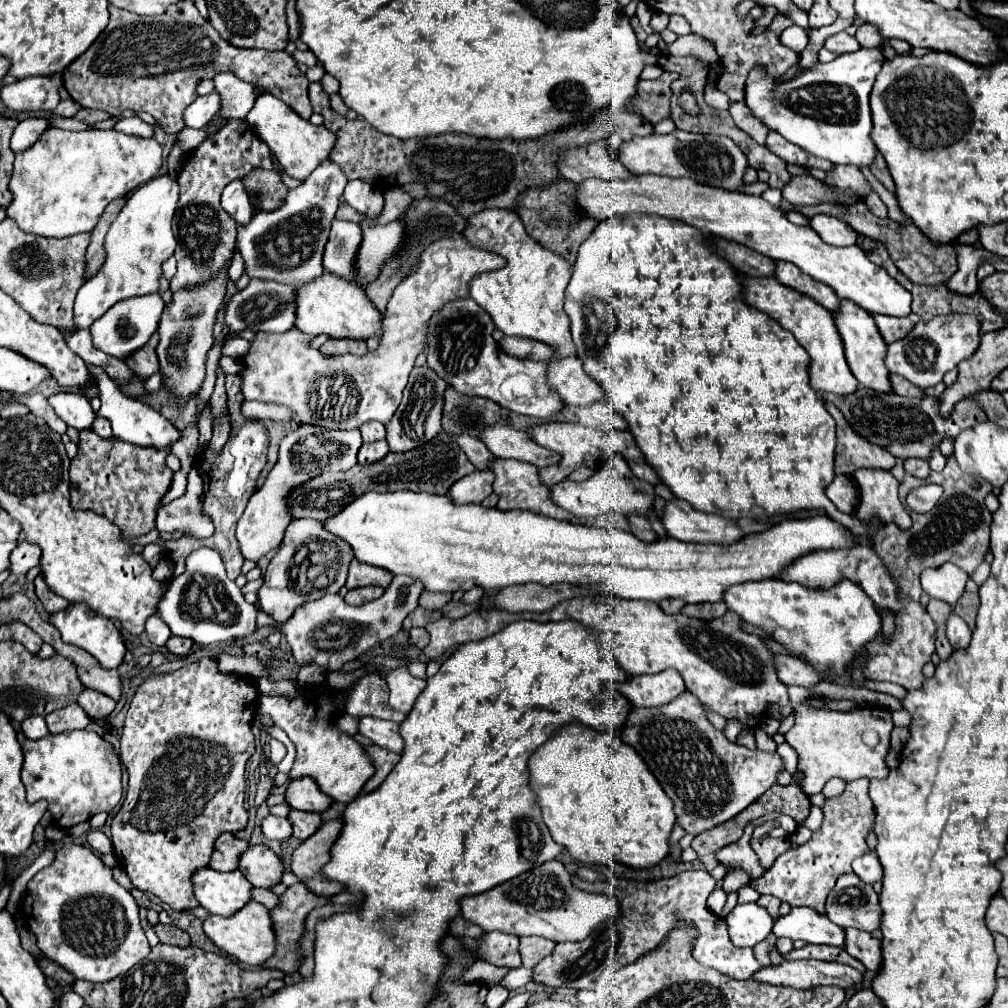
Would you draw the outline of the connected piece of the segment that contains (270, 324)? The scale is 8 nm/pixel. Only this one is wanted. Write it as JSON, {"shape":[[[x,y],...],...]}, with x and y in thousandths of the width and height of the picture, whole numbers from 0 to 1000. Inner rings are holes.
{"shape":[[[250,278],[242,288],[236,288],[222,302],[222,319],[228,329],[240,327],[262,327],[262,329],[284,329],[292,323],[292,288],[290,284],[266,278]]]}

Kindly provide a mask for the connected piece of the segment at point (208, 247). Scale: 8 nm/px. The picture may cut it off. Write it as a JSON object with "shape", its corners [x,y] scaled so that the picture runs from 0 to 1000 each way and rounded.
{"shape":[[[226,119],[222,127],[218,127],[212,135],[204,137],[183,161],[181,171],[177,173],[177,183],[179,183],[179,200],[177,200],[177,208],[173,212],[171,218],[171,230],[175,234],[175,258],[177,258],[177,270],[169,280],[169,288],[177,290],[181,286],[192,286],[192,284],[200,284],[208,278],[212,278],[218,268],[222,268],[228,258],[230,258],[230,248],[234,246],[234,218],[218,204],[218,192],[222,188],[222,185],[230,179],[240,177],[248,167],[262,167],[262,169],[270,169],[272,161],[268,155],[266,145],[252,133],[248,131],[248,127],[242,123],[242,119]]]}

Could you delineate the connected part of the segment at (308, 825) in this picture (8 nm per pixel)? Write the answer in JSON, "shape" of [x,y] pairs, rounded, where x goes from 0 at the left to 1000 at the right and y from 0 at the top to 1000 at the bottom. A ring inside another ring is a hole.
{"shape":[[[288,804],[286,813],[288,813],[290,821],[292,821],[290,829],[296,831],[296,833],[304,833],[304,831],[310,829],[310,827],[317,821],[317,817],[319,817],[315,806],[298,806],[298,804]]]}

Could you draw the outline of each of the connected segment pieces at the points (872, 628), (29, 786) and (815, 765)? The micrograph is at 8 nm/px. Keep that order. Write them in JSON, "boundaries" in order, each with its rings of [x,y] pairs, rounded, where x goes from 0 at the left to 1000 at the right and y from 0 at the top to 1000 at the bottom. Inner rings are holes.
{"boundaries":[[[[760,573],[722,583],[718,597],[722,605],[756,623],[786,651],[810,663],[819,677],[825,677],[827,671],[841,669],[845,653],[875,625],[873,607],[865,599],[865,593],[853,581],[845,579],[845,575],[833,575],[825,583],[810,585],[774,573]]],[[[18,724],[18,736],[24,746],[22,776],[26,780],[28,796],[44,792],[60,821],[71,821],[73,817],[85,815],[95,806],[109,806],[119,796],[121,766],[117,746],[95,726],[71,724],[28,734],[24,726]]],[[[794,698],[788,702],[790,716],[780,728],[780,736],[792,746],[792,764],[798,766],[796,784],[806,790],[815,786],[817,778],[831,770],[839,776],[851,772],[881,770],[879,748],[883,742],[883,726],[887,722],[879,702],[849,702],[845,706],[827,706]]]]}

